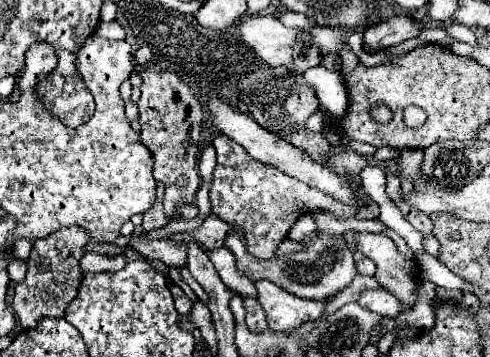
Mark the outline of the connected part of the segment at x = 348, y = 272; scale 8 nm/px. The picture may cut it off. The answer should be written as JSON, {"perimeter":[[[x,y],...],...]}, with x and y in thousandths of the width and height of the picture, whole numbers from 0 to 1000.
{"perimeter":[[[471,647],[459,669],[459,692],[480,714],[484,754],[512,787],[549,782],[573,810],[622,838],[667,838],[712,804],[712,793],[724,776],[724,742],[720,742],[720,709],[712,703],[700,658],[671,658],[651,647],[635,669],[614,681],[622,686],[618,703],[590,714],[561,714],[549,731],[533,731],[504,703],[498,672],[480,647]]]}

